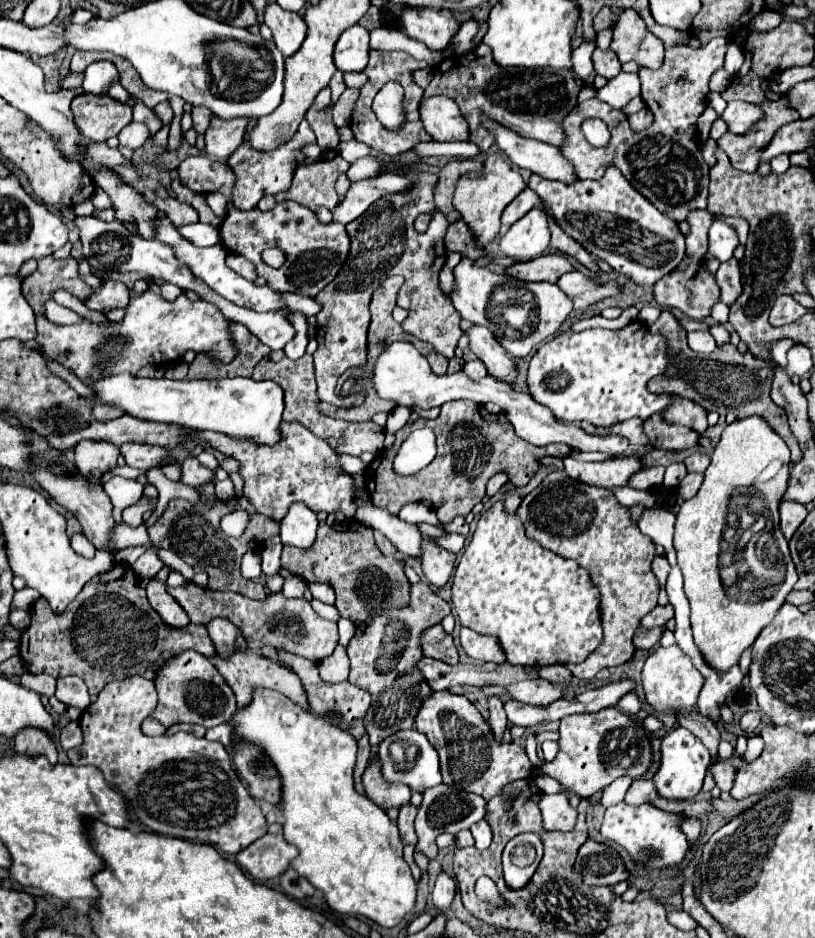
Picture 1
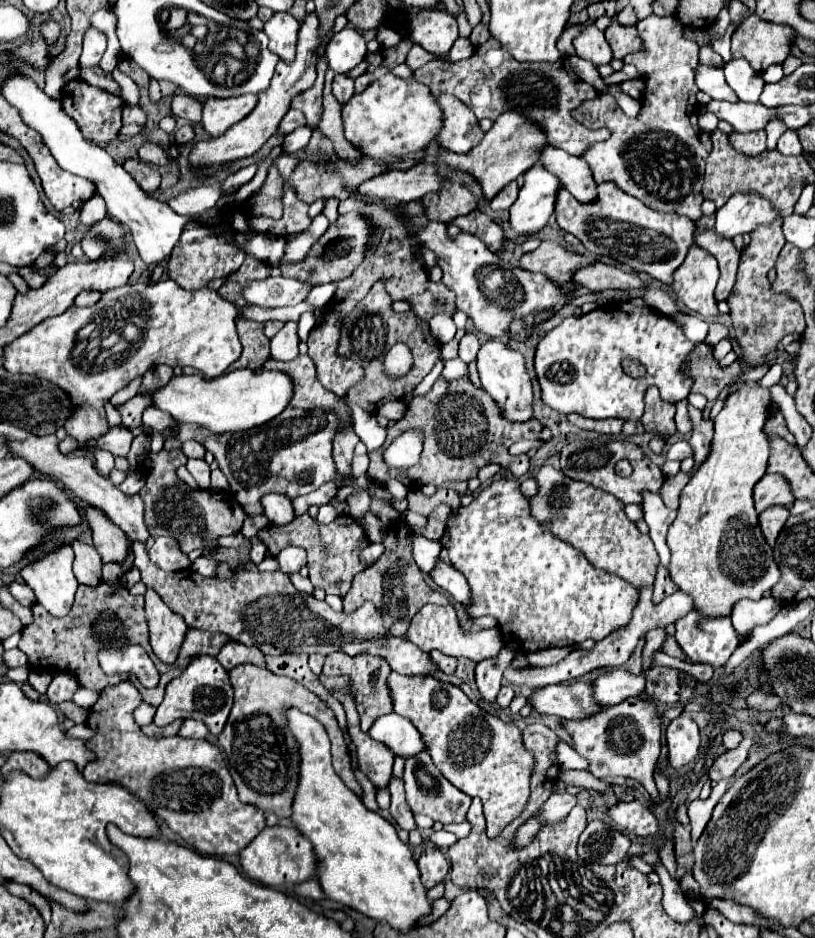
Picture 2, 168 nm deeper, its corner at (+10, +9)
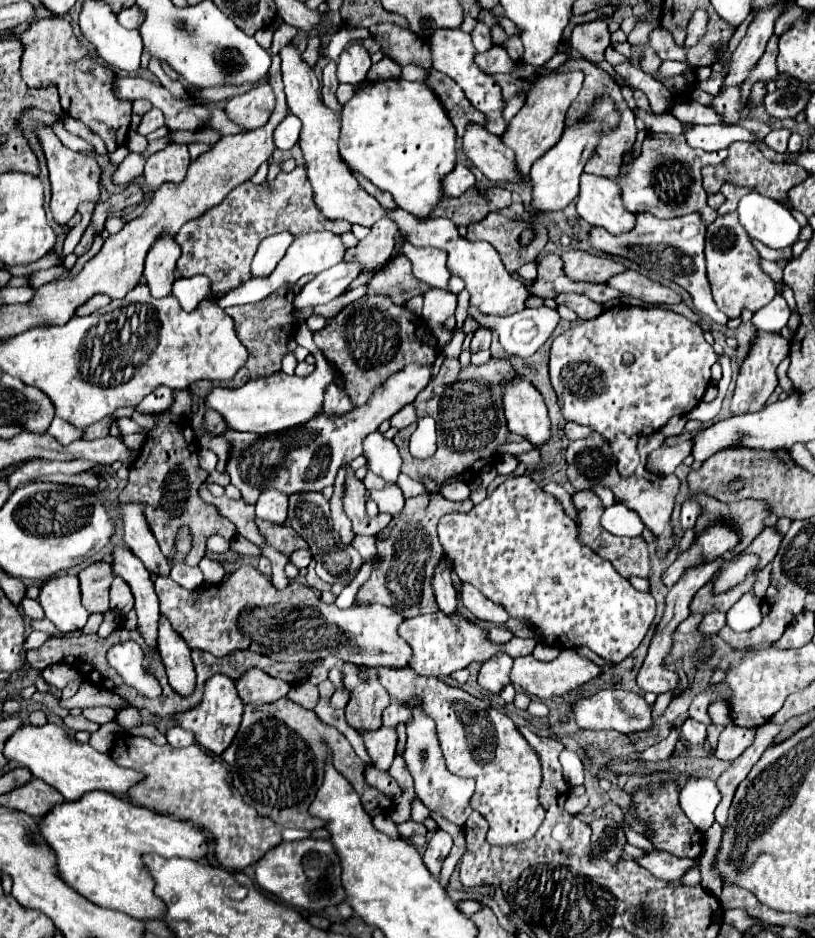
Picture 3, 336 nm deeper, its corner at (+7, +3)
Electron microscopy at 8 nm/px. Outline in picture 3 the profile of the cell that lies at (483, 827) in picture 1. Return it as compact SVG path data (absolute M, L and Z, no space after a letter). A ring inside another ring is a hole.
M438 830L432 836L432 840L428 842L428 848L424 852L424 864L434 878L438 878L442 864L444 864L446 856L450 854L450 848L452 848L452 836L444 830Z

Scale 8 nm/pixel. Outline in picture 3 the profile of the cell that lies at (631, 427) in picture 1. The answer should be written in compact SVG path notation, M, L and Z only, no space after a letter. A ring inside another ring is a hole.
M566 422L564 432L566 432L568 440L580 440L580 438L588 438L594 430L590 426L578 426L574 422Z

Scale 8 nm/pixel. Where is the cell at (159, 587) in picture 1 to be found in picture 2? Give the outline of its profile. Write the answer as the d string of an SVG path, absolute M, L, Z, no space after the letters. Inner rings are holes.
M151 588L145 594L145 612L151 632L151 648L155 656L165 664L173 664L187 634L185 620L181 620L181 616L177 616L173 610L169 610L169 606Z

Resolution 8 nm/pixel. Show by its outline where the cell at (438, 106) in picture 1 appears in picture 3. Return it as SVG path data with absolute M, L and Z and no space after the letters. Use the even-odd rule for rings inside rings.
M470 122L462 136L466 158L492 182L518 182L516 164L510 148L504 148L500 136L490 134L484 126Z

